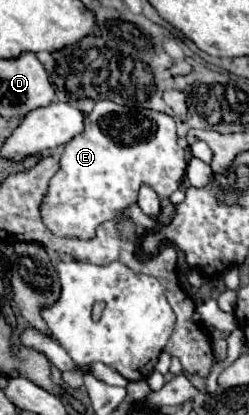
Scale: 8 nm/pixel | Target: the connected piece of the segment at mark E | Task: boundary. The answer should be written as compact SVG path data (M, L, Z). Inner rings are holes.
M99 100L97 106L85 116L85 130L65 144L59 160L59 170L49 180L47 194L41 202L41 220L55 236L79 240L95 238L99 224L113 220L127 206L133 206L137 202L137 192L143 184L151 186L157 192L159 200L169 198L179 188L185 176L185 168L185 150L177 144L175 120L169 114L145 108L127 108L111 100Z

